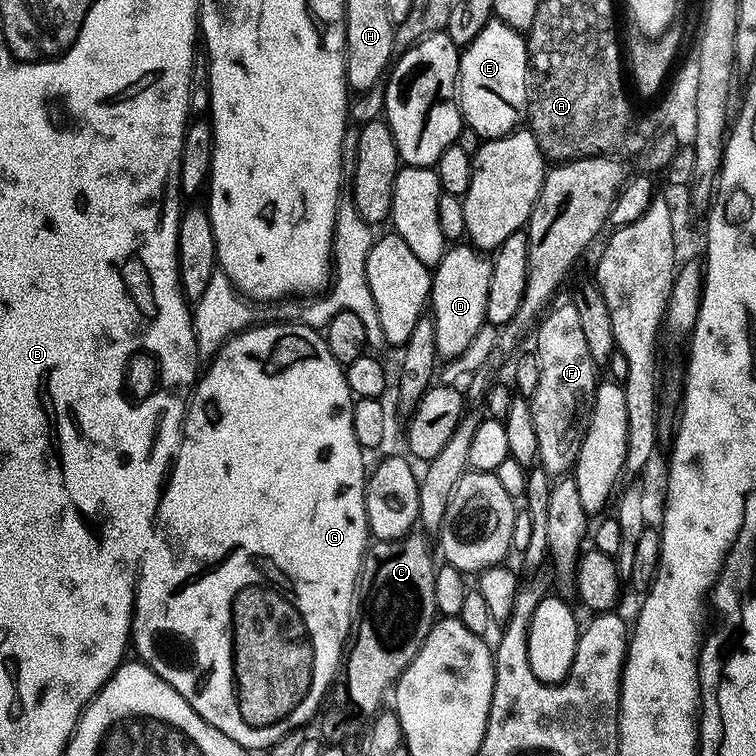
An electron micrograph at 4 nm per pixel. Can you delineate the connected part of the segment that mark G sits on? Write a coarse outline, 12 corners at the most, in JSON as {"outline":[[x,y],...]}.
{"outline":[[327,339],[207,365],[134,652],[263,753],[321,715],[370,547]]}

